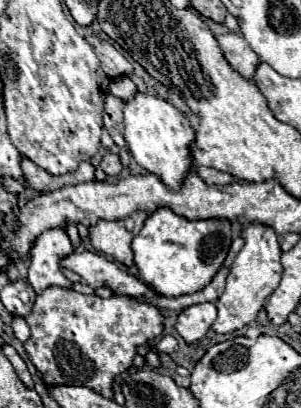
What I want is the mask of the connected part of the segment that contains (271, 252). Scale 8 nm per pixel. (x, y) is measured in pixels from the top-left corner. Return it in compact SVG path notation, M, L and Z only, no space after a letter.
M250 224L244 226L240 234L244 238L244 248L238 252L230 268L230 274L226 278L226 290L216 300L217 318L212 324L212 330L216 334L228 334L254 322L258 312L264 308L266 298L274 292L274 288L278 288L282 276L282 250L276 232L264 224Z

